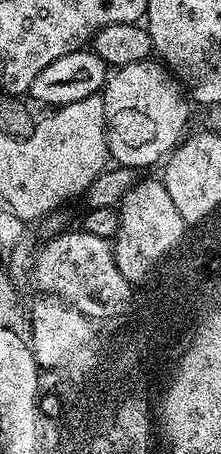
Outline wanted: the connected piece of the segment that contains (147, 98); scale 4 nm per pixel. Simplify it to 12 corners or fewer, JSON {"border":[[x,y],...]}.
{"border":[[162,61],[114,69],[107,150],[146,169],[178,147],[189,98]]}

